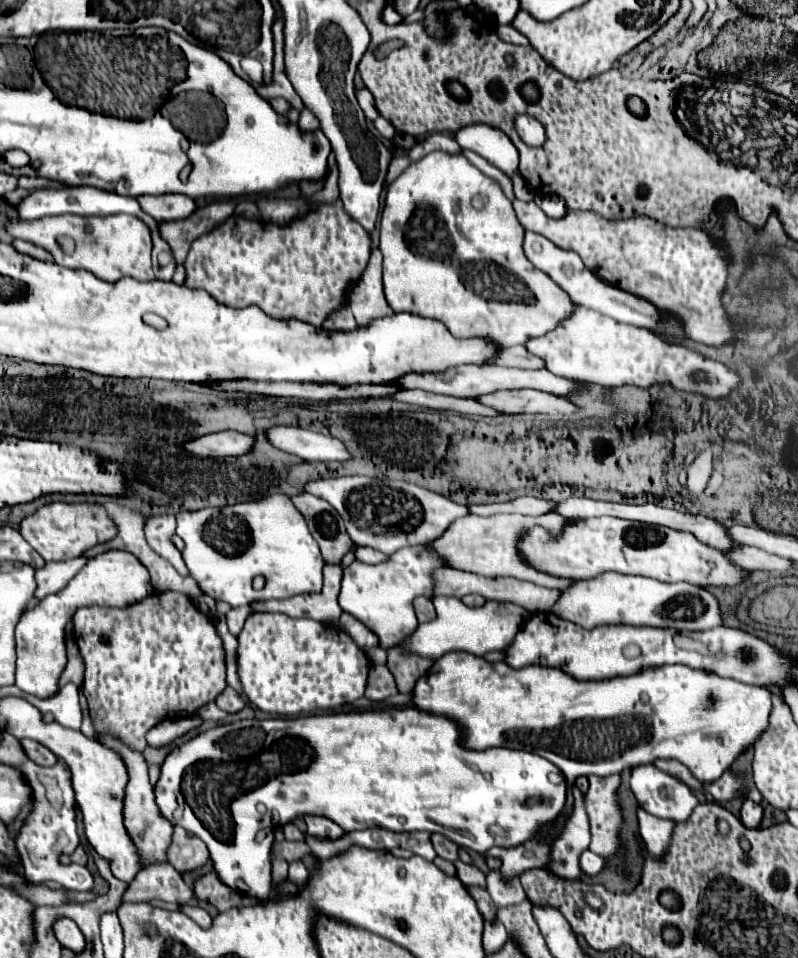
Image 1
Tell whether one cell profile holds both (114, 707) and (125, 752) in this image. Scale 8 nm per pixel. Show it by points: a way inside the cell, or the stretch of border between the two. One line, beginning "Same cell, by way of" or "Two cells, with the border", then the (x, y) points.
Two cells, with the border (97, 729), (99, 731), (112, 731), (118, 738), (129, 744), (130, 748), (143, 752)

